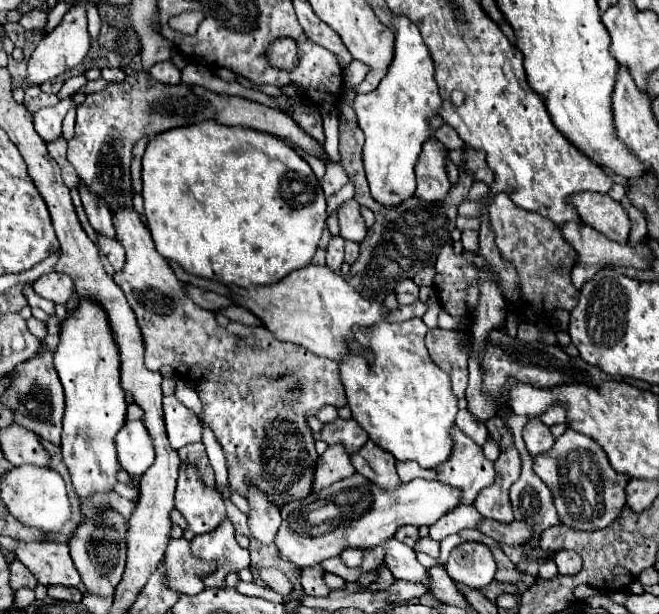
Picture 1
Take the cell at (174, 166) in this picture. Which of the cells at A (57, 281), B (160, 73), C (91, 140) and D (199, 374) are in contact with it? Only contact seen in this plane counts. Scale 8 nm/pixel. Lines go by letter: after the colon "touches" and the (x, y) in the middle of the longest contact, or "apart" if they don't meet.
A: apart
B: apart
C: touches (227, 125)
D: touches (154, 244)

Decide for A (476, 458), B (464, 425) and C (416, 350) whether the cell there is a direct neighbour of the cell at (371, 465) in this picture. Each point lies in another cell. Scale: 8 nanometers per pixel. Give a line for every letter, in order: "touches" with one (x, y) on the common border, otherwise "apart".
A: touches (397, 473)
B: apart
C: touches (384, 449)

